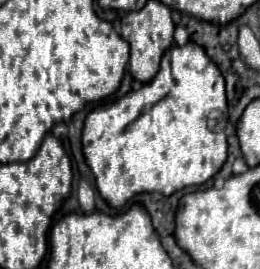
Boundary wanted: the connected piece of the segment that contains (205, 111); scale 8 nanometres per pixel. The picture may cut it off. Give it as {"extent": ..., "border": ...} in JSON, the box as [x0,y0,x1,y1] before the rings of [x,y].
{"extent":[82,43,228,209],"border":[[[196,43],[170,47],[164,53],[160,71],[152,79],[152,83],[142,85],[138,91],[130,91],[126,97],[114,103],[98,105],[88,113],[84,121],[82,147],[86,163],[96,179],[98,193],[110,207],[122,209],[132,197],[140,193],[160,193],[164,197],[170,197],[176,189],[206,183],[222,169],[226,161],[226,119],[228,107],[224,77],[208,59],[204,49]]]}

